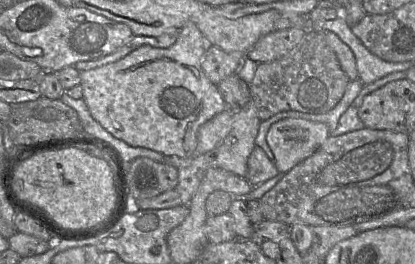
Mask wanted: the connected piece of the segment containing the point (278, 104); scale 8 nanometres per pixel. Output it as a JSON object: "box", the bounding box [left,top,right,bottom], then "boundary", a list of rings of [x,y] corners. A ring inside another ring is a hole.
{"box":[248,29,349,121],"boundary":[[[308,29],[302,42],[292,52],[271,62],[258,63],[254,77],[248,85],[257,116],[260,121],[263,121],[282,111],[292,110],[310,114],[326,113],[341,100],[349,81],[335,53],[327,45],[320,31]]]}

